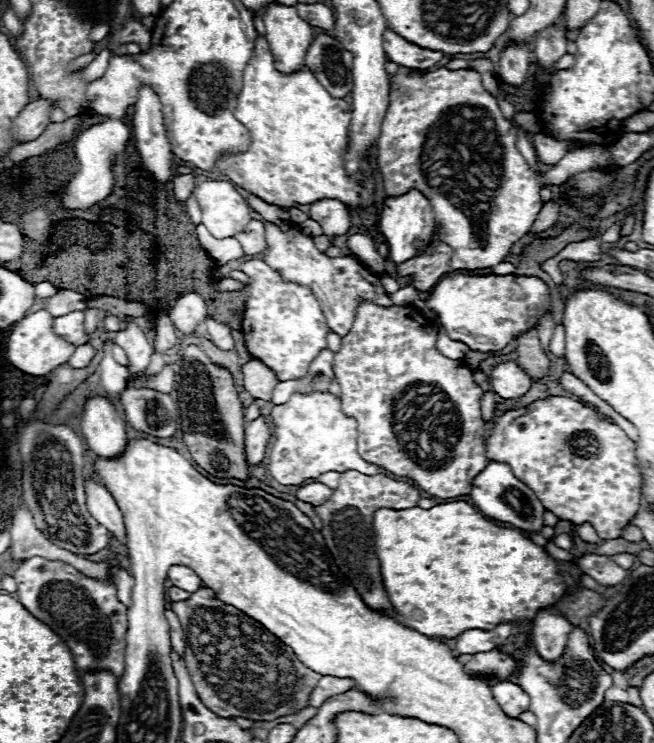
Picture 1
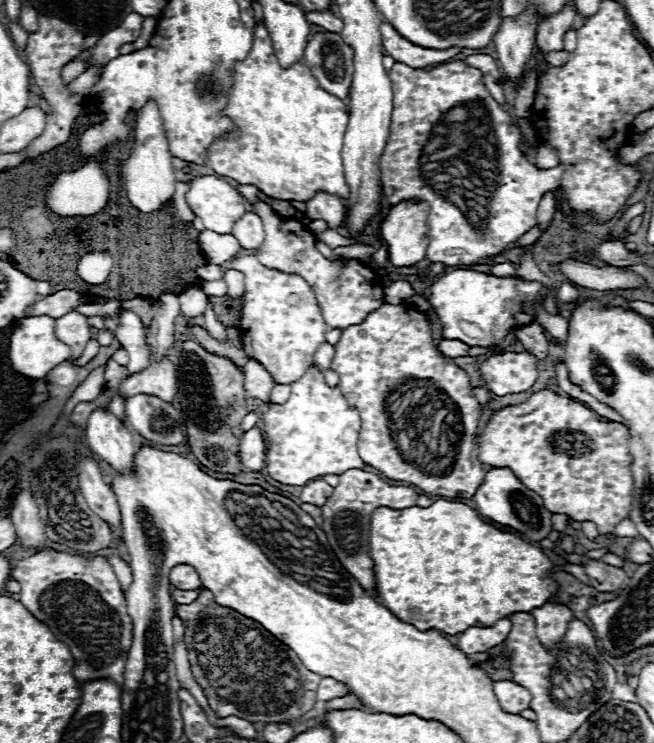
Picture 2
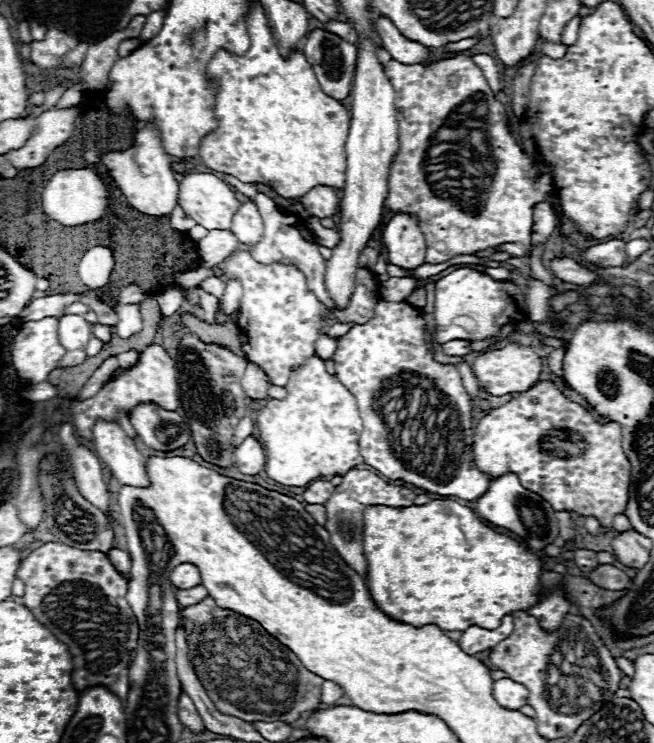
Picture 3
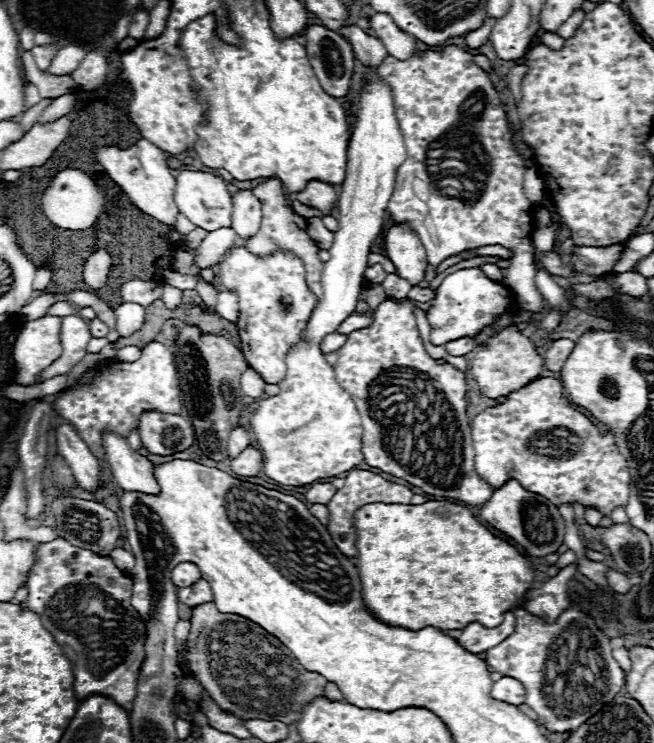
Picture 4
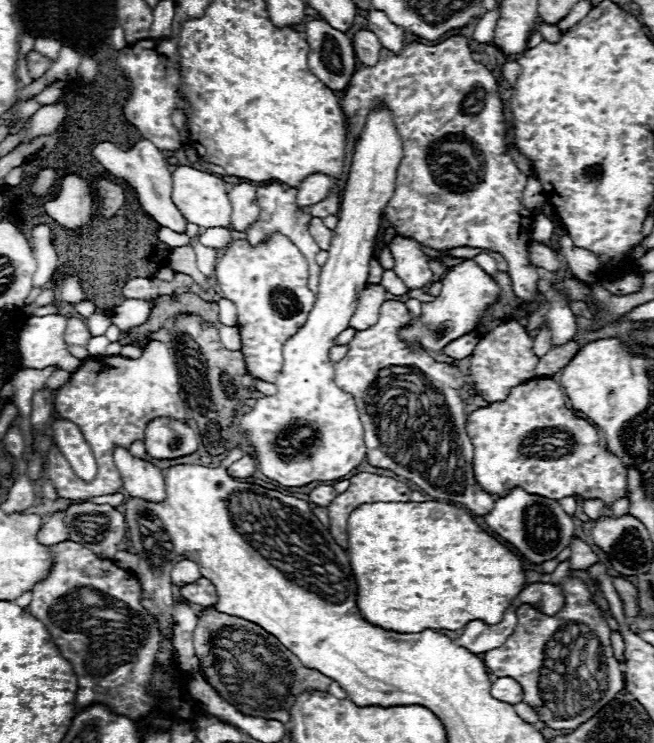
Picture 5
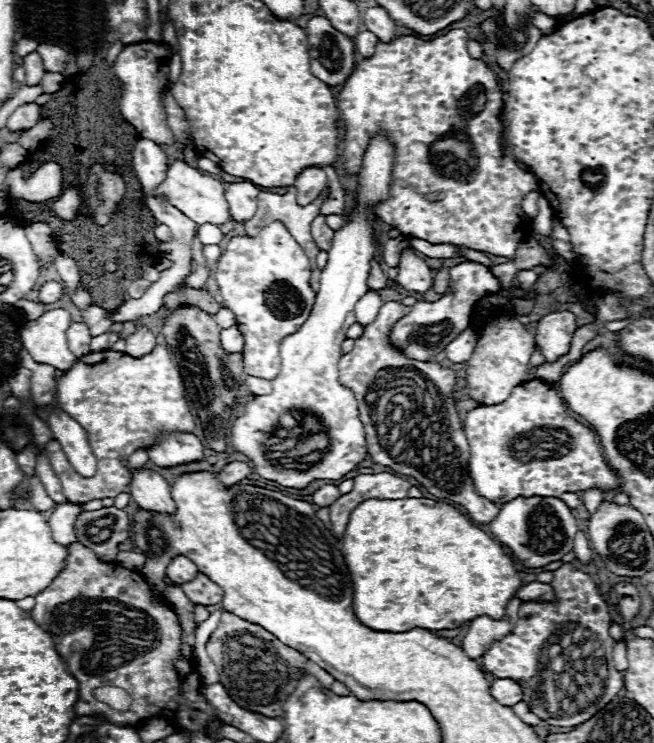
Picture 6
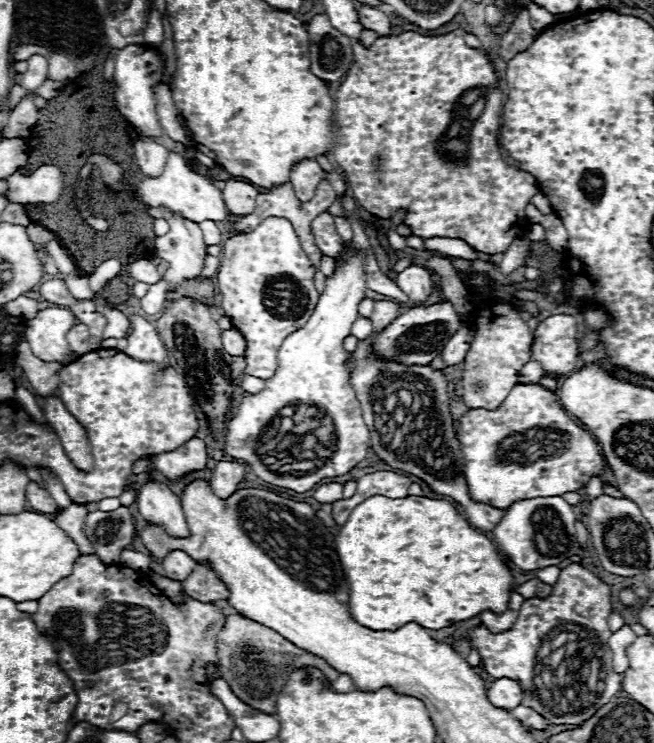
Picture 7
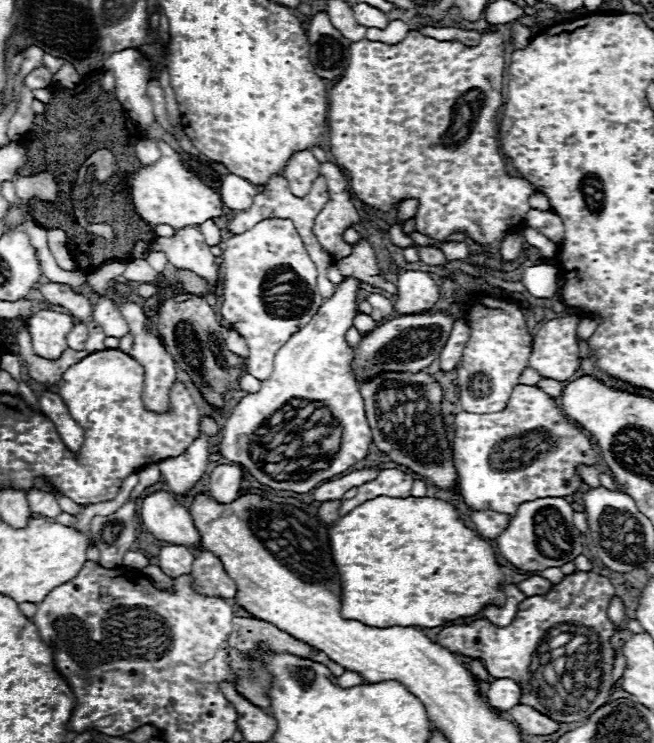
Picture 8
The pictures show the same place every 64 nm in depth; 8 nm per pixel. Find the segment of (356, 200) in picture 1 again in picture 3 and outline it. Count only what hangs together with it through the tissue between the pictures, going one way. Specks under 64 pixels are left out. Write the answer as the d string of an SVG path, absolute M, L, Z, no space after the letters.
M250 2L250 10L246 14L246 32L250 36L250 48L246 54L236 56L228 50L218 50L208 62L206 76L208 80L218 82L214 106L218 128L208 132L200 142L202 164L212 170L226 172L240 182L268 184L284 198L300 198L318 184L342 190L346 174L344 144L350 128L348 110L338 100L322 92L302 50L292 50L288 58L280 56L260 2Z

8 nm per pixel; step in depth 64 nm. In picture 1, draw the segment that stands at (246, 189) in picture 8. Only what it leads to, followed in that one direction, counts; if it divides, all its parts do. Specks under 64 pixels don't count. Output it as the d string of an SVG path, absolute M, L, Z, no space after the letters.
M252 218L252 220L248 222L246 230L244 230L244 232L238 232L234 238L240 240L240 244L242 244L242 248L244 248L244 254L246 254L248 258L258 256L260 252L266 250L264 226L262 226L260 220L254 220L254 218Z

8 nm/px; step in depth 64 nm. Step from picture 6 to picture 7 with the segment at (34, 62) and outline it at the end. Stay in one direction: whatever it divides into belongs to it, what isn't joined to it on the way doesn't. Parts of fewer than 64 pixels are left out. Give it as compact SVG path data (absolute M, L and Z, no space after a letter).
M38 54L30 56L28 58L28 70L22 76L20 86L26 88L26 90L32 90L34 80L46 80L46 78L48 78L48 62L42 56L38 56Z

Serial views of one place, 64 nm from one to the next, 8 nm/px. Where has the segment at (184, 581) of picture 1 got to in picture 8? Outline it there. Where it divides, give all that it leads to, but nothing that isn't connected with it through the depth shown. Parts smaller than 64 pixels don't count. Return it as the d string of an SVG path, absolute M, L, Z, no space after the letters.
M162 546L158 554L158 566L170 578L178 578L192 570L194 554L184 546Z

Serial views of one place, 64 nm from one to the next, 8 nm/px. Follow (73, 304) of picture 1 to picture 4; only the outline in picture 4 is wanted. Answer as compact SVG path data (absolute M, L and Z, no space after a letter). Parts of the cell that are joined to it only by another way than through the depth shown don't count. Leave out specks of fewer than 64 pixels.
M42 294L42 296L36 296L32 302L28 302L20 314L24 314L28 320L34 320L34 318L40 318L46 314L46 308L50 308L52 304L56 302L54 294Z

